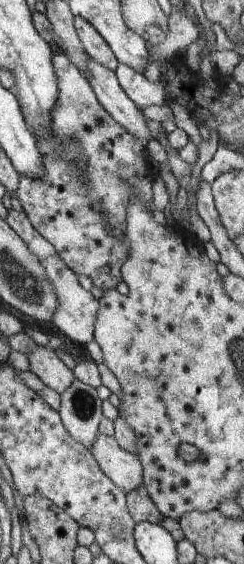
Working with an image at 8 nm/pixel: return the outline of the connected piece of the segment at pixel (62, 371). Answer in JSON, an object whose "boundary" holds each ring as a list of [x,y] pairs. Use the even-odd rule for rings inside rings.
{"boundary":[[[38,345],[32,352],[26,354],[30,371],[36,374],[46,387],[61,394],[73,384],[74,371],[71,371],[54,350]]]}

